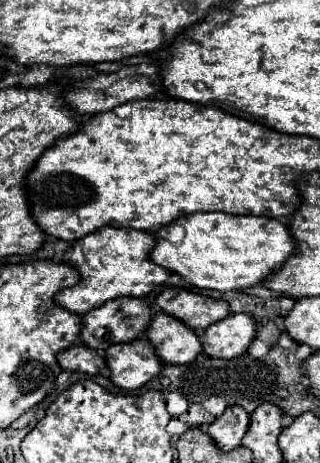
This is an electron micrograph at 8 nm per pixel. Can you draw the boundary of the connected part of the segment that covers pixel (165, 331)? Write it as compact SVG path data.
M158 311L154 321L150 321L150 329L146 329L144 339L148 339L150 345L158 349L158 357L166 365L186 365L194 361L198 353L202 353L196 333L182 321L166 317L162 311Z

